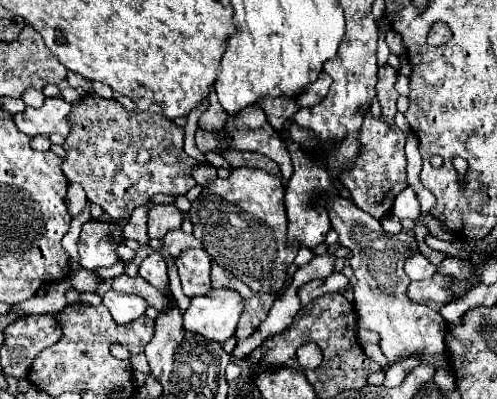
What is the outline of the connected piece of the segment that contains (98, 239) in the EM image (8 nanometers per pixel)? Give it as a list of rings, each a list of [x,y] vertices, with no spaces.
[[[103,213],[99,219],[83,223],[79,237],[81,267],[93,271],[97,267],[111,267],[121,259],[117,255],[117,247],[125,243],[123,223],[125,221],[109,219],[107,213]]]

